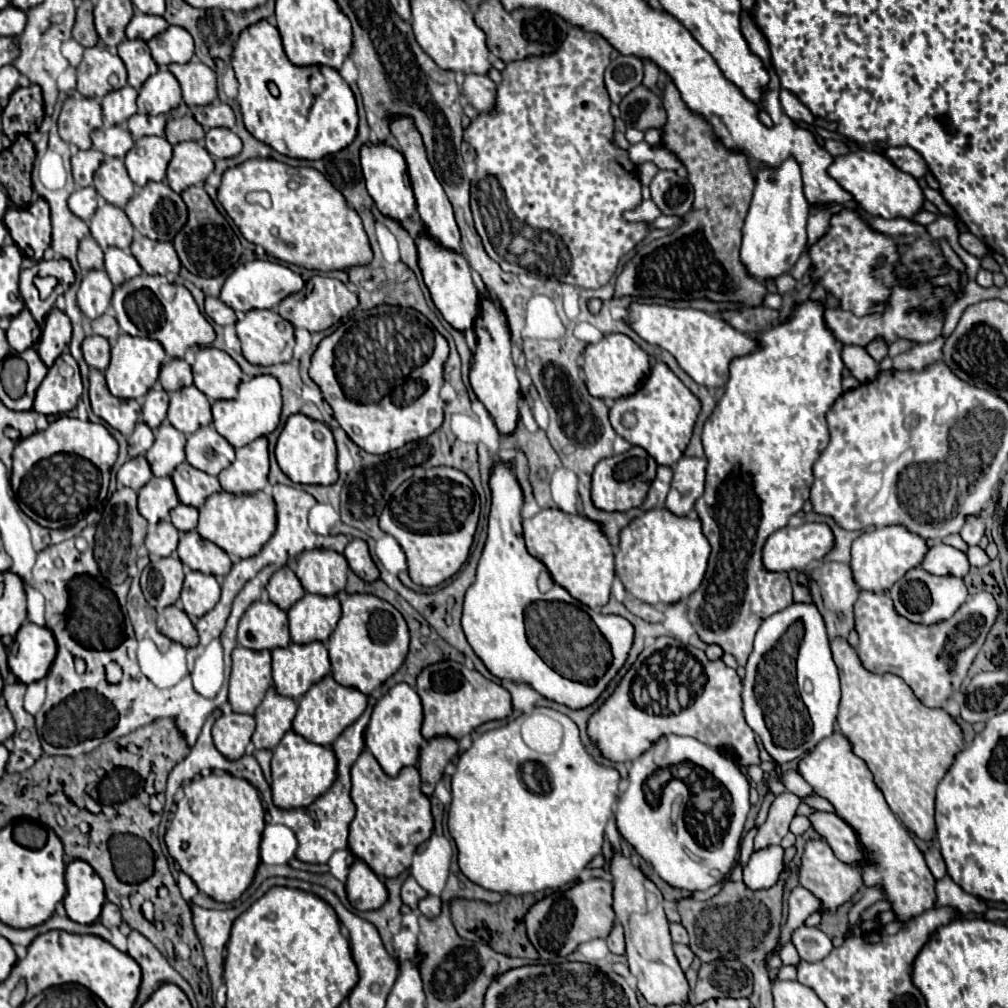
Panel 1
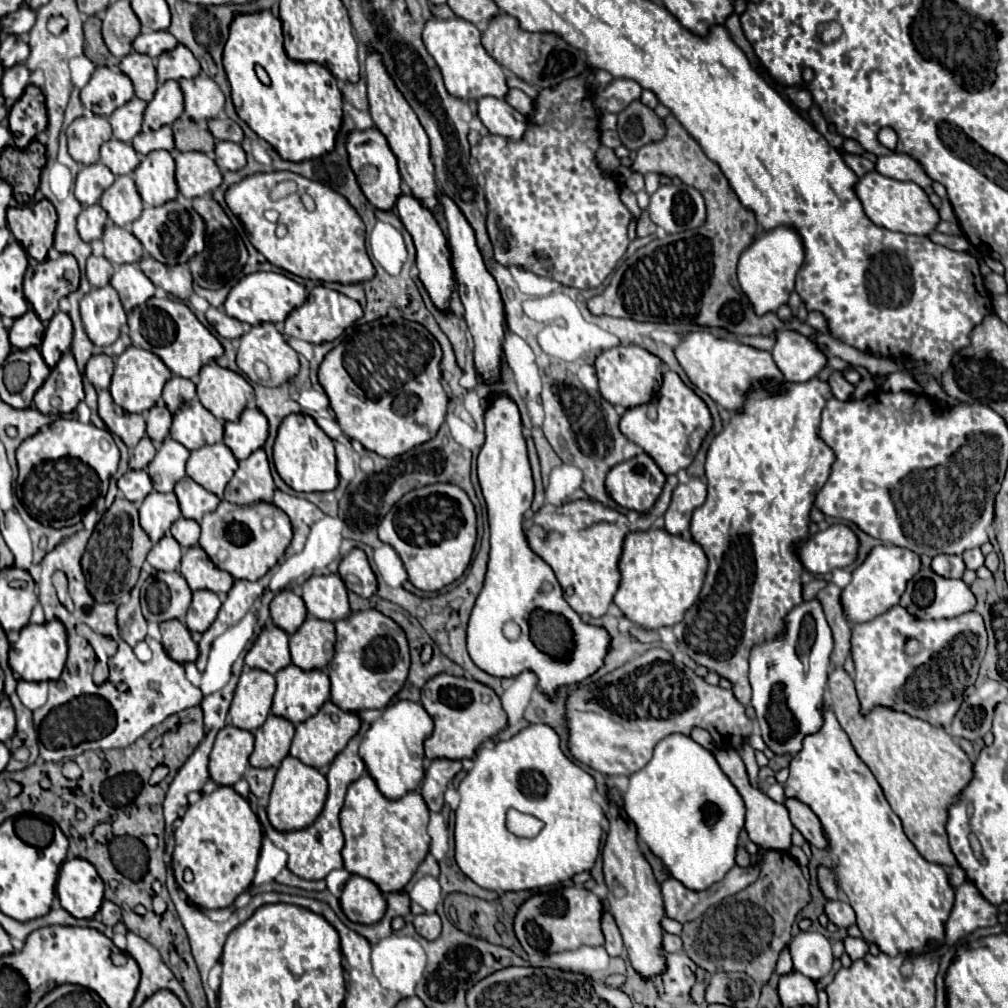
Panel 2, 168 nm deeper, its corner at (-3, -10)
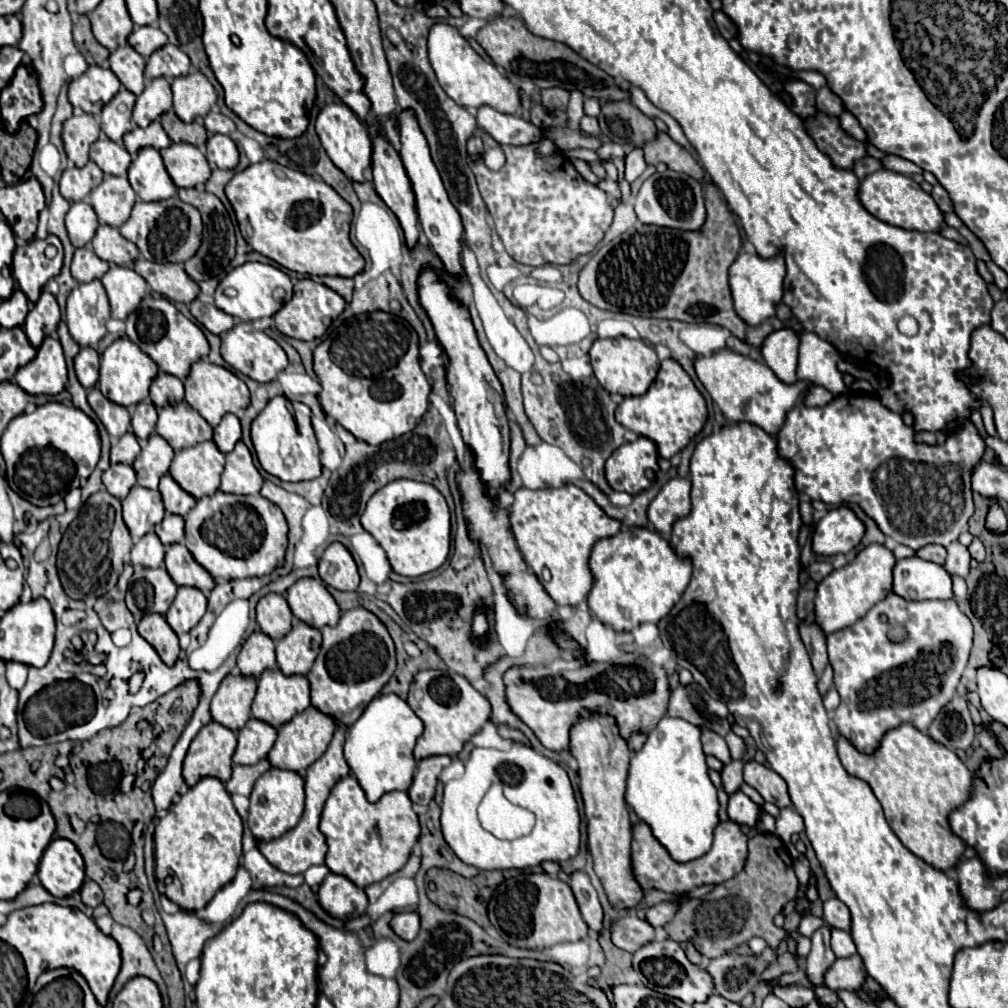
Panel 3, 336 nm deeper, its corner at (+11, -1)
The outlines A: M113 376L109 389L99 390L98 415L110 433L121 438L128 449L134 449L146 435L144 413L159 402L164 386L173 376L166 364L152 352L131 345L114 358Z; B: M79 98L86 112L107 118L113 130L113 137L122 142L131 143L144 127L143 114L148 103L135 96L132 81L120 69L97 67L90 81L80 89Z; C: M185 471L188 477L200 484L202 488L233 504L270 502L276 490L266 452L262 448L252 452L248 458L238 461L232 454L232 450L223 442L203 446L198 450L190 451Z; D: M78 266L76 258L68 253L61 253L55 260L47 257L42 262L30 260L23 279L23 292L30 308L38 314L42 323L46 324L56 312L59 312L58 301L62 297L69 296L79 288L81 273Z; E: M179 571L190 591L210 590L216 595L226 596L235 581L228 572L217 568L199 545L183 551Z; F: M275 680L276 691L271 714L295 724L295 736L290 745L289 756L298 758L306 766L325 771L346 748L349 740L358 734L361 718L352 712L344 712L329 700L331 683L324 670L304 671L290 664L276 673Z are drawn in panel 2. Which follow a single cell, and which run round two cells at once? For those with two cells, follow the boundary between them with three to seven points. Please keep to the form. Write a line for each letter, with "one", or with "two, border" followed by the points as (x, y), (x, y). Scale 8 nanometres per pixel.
A: two, border (109, 389), (108, 391), (115, 403), (127, 411), (143, 414)
B: two, border (134, 94), (121, 105), (107, 118)
C: two, border (239, 461), (238, 467), (224, 488), (223, 498)
D: one
E: one
F: two, border (328, 698), (315, 714), (295, 725)

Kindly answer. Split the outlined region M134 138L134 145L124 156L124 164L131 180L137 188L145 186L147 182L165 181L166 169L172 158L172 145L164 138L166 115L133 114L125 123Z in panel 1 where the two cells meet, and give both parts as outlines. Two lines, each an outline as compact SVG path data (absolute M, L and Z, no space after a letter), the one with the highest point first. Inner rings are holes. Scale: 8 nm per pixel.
M140 113L133 114L125 123L134 141L143 138L143 136L164 136L166 127L166 115L143 115Z
M143 136L134 141L124 156L124 164L137 188L147 182L165 181L166 169L172 158L172 145L164 136Z

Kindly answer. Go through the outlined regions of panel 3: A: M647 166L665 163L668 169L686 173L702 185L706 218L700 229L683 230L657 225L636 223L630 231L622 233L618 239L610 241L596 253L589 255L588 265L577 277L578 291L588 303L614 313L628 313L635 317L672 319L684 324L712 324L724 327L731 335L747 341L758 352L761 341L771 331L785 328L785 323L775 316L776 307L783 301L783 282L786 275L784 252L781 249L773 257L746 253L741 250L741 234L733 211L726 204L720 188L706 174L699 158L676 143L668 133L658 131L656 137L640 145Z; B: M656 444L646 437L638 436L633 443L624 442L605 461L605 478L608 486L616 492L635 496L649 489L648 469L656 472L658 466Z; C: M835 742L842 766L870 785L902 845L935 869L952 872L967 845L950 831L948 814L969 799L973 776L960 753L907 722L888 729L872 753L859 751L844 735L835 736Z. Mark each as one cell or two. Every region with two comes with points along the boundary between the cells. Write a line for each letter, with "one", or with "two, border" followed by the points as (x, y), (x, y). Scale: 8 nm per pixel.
A: two, border (741, 250), (728, 268), (728, 286), (733, 309), (750, 325), (756, 325), (774, 316)
B: one
C: one

